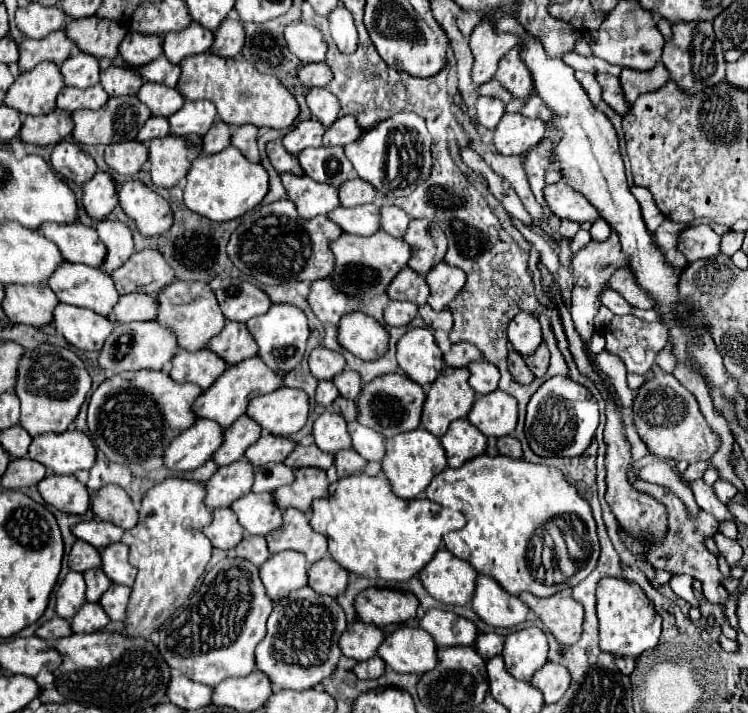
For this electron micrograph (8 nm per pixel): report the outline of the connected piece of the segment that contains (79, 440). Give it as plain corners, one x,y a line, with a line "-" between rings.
66,430
62,434
36,436
28,456
44,464
52,474
76,474
78,470
92,468
96,462
96,448
84,432

